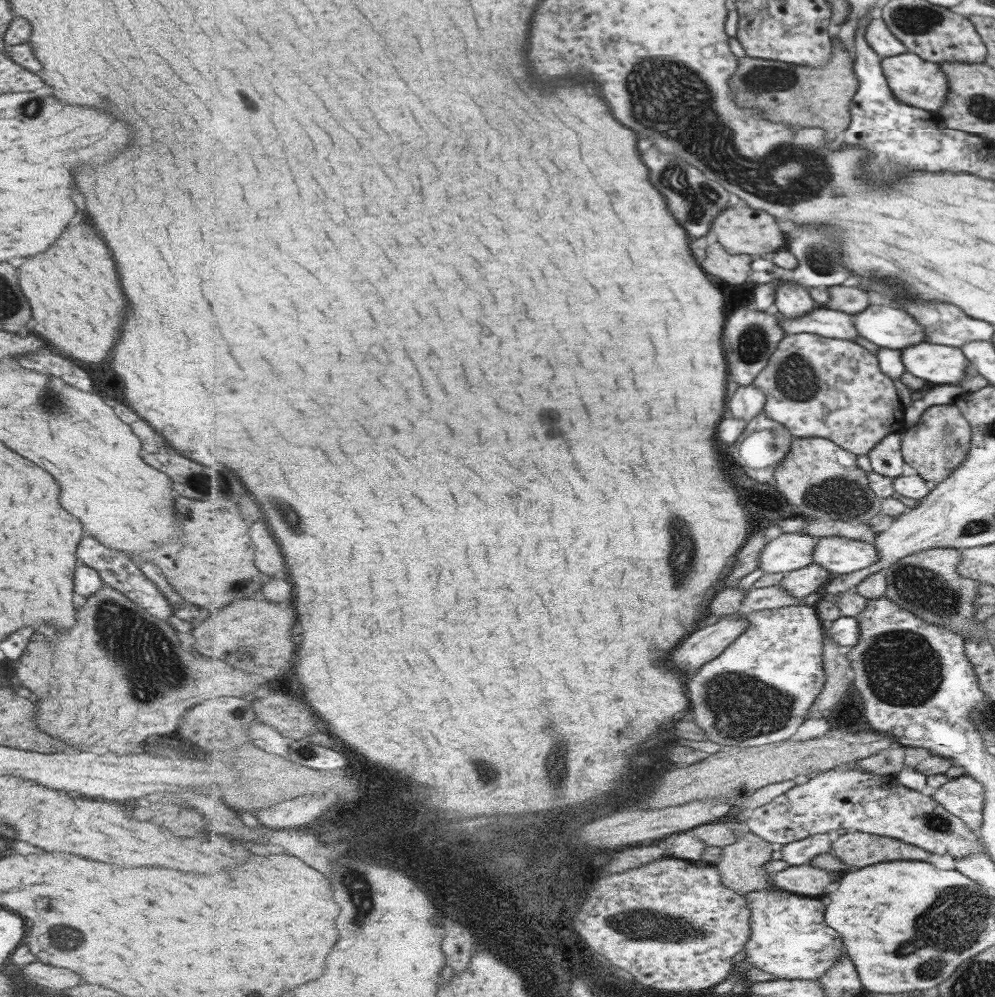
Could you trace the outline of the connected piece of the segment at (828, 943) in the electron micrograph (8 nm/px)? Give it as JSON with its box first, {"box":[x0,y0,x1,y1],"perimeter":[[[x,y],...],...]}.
{"box":[745,889,847,981],"perimeter":[[[767,889],[749,893],[752,937],[745,945],[745,961],[778,980],[820,981],[847,954],[841,934],[825,922],[825,904],[789,891]]]}

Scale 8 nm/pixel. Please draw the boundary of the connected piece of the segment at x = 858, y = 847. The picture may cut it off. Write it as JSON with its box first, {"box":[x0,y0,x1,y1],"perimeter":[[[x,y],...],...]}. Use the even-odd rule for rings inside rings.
{"box":[832,833,929,866],"perimeter":[[[847,833],[835,838],[832,845],[835,852],[845,864],[851,866],[871,866],[877,862],[891,862],[891,860],[925,860],[929,852],[911,844],[903,844],[899,840],[874,836],[873,834]]]}

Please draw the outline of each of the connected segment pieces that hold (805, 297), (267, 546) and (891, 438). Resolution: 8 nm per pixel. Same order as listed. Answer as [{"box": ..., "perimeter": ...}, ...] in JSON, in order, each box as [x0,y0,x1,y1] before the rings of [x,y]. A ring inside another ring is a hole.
[{"box":[776,283,819,318],"perimeter":[[[781,283],[776,290],[776,306],[785,317],[797,318],[819,307],[806,286]]]},{"box":[251,522,287,576],"perimeter":[[[257,522],[251,530],[253,542],[257,542],[257,566],[269,576],[279,576],[281,572],[287,572],[285,558],[273,534],[269,532],[269,526],[265,522]]]},{"box":[868,432,903,479],"perimeter":[[[902,432],[883,437],[868,454],[872,471],[894,479],[901,474],[903,459],[900,453]]]}]

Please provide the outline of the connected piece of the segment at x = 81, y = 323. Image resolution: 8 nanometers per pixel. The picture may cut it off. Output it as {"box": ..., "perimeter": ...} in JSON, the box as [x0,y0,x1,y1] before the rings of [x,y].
{"box":[17,216,125,364],"perimeter":[[[83,216],[77,218],[81,220],[67,226],[45,252],[25,258],[17,268],[17,280],[37,322],[30,324],[30,331],[45,338],[56,354],[99,364],[103,358],[109,360],[109,350],[117,342],[125,300],[107,246]]]}

